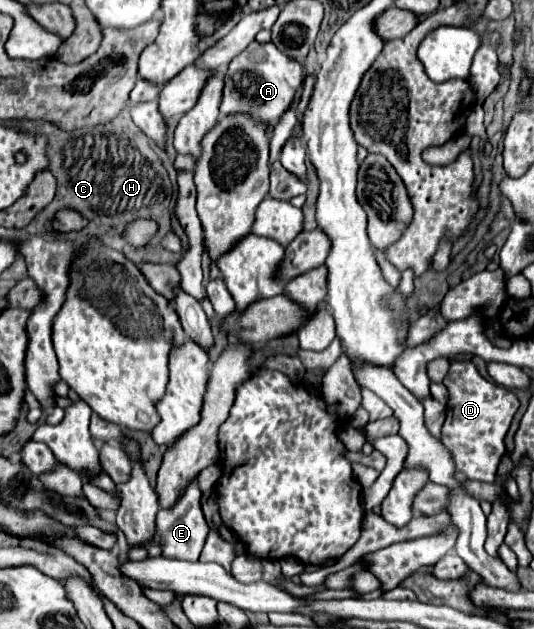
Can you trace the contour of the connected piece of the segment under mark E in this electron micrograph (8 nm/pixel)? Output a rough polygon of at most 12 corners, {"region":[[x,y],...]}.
{"region":[[198,486],[156,516],[164,556],[198,560],[208,524]]}

